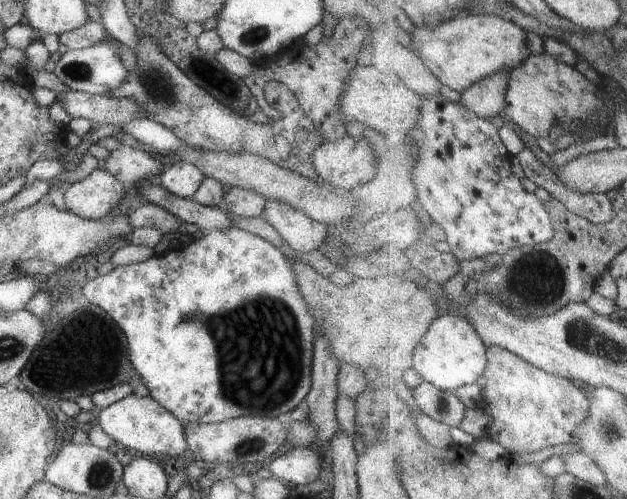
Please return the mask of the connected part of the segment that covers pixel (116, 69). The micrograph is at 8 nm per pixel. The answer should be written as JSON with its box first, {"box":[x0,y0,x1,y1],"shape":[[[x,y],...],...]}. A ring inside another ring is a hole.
{"box":[52,39,126,96],"shape":[[[115,39],[100,40],[96,45],[82,49],[67,50],[54,65],[52,74],[70,91],[104,96],[124,82],[126,70],[118,56],[118,42]]]}

